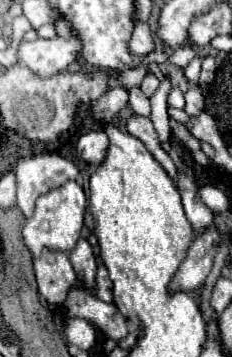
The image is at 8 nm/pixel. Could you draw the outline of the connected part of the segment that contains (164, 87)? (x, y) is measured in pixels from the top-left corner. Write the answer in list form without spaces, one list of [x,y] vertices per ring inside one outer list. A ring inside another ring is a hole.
[[[165,75],[165,79],[159,83],[157,91],[153,93],[153,97],[149,99],[151,101],[151,121],[153,121],[153,127],[159,135],[159,141],[161,145],[171,137],[171,129],[169,129],[169,113],[167,113],[167,95],[171,91],[171,81],[169,77]]]

